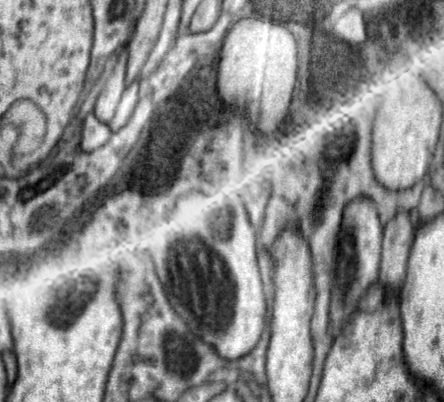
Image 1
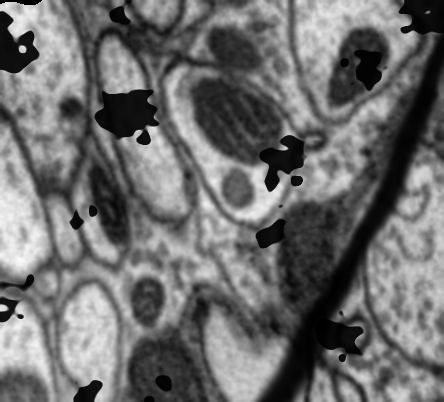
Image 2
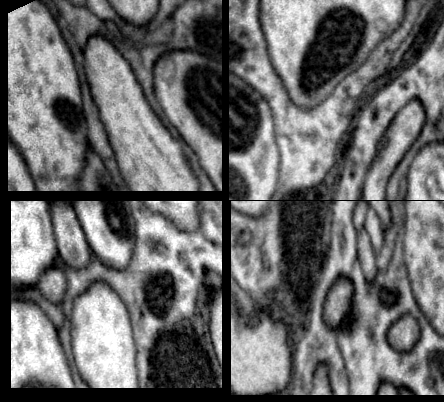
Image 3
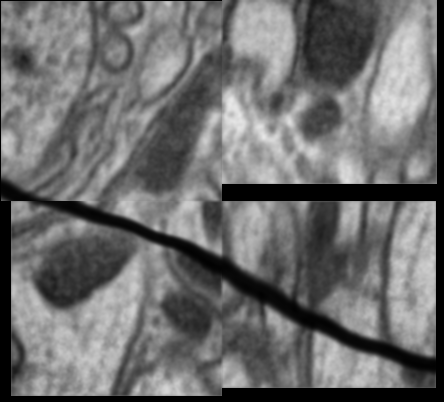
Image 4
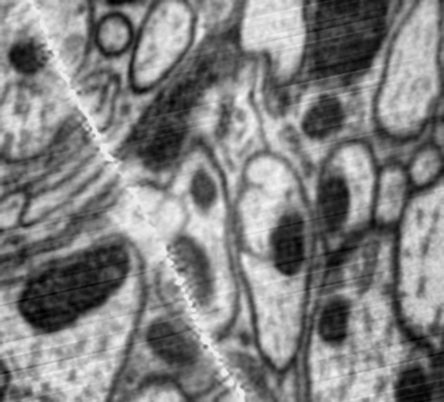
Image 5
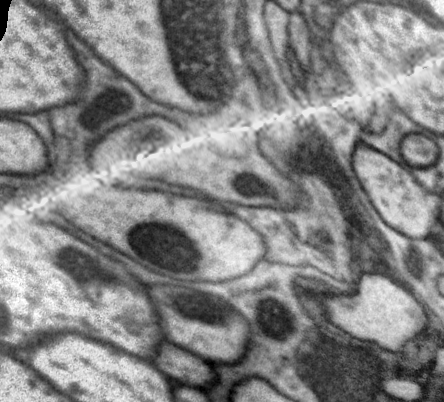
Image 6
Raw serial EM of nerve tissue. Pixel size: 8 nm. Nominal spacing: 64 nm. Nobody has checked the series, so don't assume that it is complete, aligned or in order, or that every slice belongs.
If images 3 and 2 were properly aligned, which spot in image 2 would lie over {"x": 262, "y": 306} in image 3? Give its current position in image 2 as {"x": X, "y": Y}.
{"x": 271, "y": 332}

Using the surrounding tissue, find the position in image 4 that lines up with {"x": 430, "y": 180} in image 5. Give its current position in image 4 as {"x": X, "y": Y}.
{"x": 425, "y": 173}

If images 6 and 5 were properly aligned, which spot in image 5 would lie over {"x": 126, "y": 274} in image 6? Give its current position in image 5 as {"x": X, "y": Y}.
{"x": 327, "y": 267}

